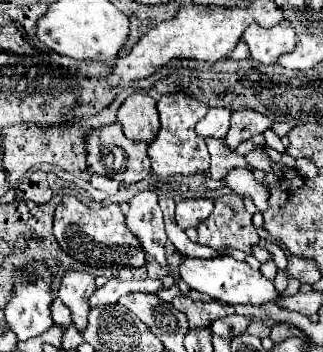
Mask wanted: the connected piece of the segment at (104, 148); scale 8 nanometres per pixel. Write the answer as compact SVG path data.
M118 122L98 128L98 130L92 130L92 134L88 134L88 172L116 178L122 184L140 182L150 174L148 144L146 142L132 142L130 138L126 138L124 132L120 130Z

